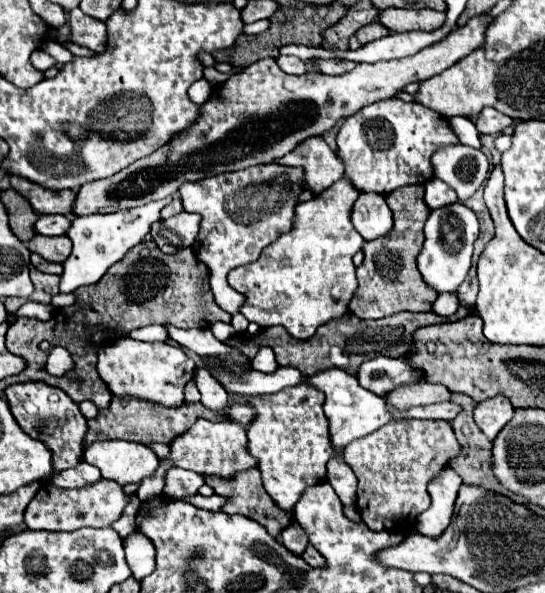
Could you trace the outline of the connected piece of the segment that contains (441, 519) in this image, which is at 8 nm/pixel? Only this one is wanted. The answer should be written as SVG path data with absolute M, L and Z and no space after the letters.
M445 466L429 482L429 494L431 494L433 502L431 502L429 510L425 510L421 516L417 516L417 530L421 534L439 536L449 526L459 486L461 486L461 478L449 466Z

